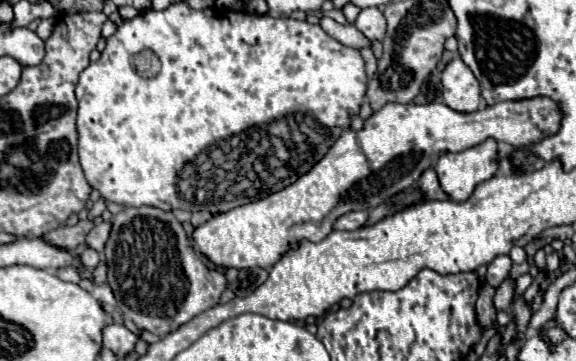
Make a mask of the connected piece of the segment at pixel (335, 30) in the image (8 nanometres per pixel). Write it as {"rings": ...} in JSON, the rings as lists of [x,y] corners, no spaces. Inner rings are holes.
{"rings":[[[322,18],[320,20],[320,26],[332,36],[336,38],[338,42],[342,42],[344,46],[350,46],[350,48],[356,48],[356,50],[362,50],[362,48],[372,48],[372,42],[356,28],[356,26],[342,26],[330,18]]]}

